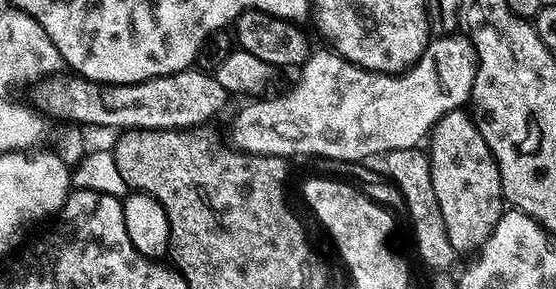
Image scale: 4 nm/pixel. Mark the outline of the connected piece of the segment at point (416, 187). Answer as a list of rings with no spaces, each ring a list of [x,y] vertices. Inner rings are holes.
[[[421,147],[404,150],[388,150],[380,154],[368,154],[364,168],[375,177],[385,178],[398,188],[406,203],[405,215],[410,215],[410,228],[414,231],[414,248],[430,270],[446,270],[456,259],[452,242],[448,242],[448,230],[444,226],[444,214],[440,214],[440,202],[436,202],[436,190],[432,190],[430,157]]]

